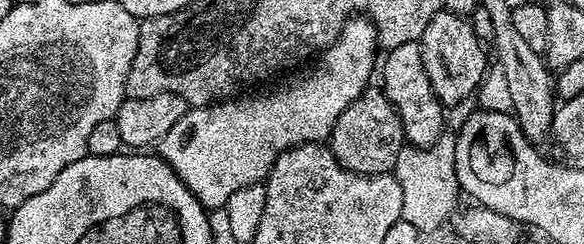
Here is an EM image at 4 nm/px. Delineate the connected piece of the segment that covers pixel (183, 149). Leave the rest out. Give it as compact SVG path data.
M351 18L342 26L342 31L334 42L322 50L303 77L294 77L291 81L268 90L267 93L256 94L255 97L239 95L216 105L187 108L186 114L174 124L172 131L168 131L168 135L164 135L164 139L158 142L157 152L163 161L170 164L172 171L176 171L176 175L186 184L188 191L192 191L194 198L207 211L223 208L228 199L232 199L232 195L240 191L240 187L263 184L269 177L276 159L284 151L297 145L317 145L325 142L332 127L336 127L336 119L344 115L344 107L348 107L348 103L352 103L352 99L360 96L371 84L370 76L373 73L375 76L376 58L379 53L378 32L369 18Z

